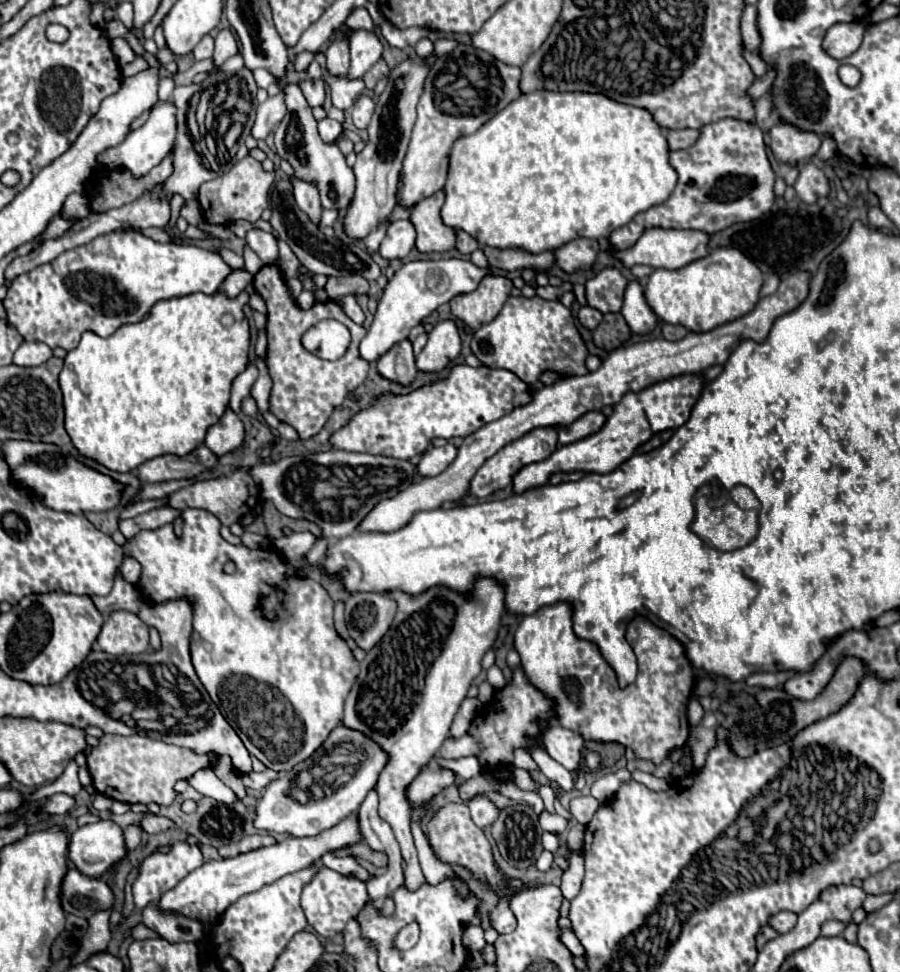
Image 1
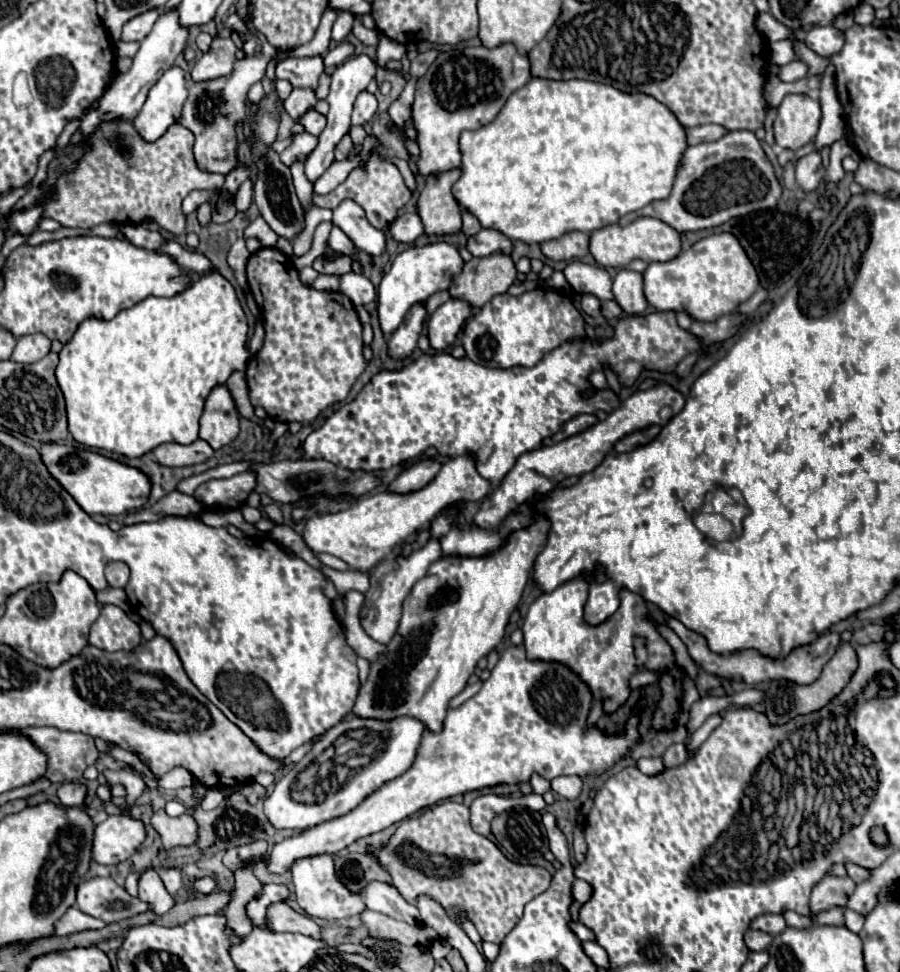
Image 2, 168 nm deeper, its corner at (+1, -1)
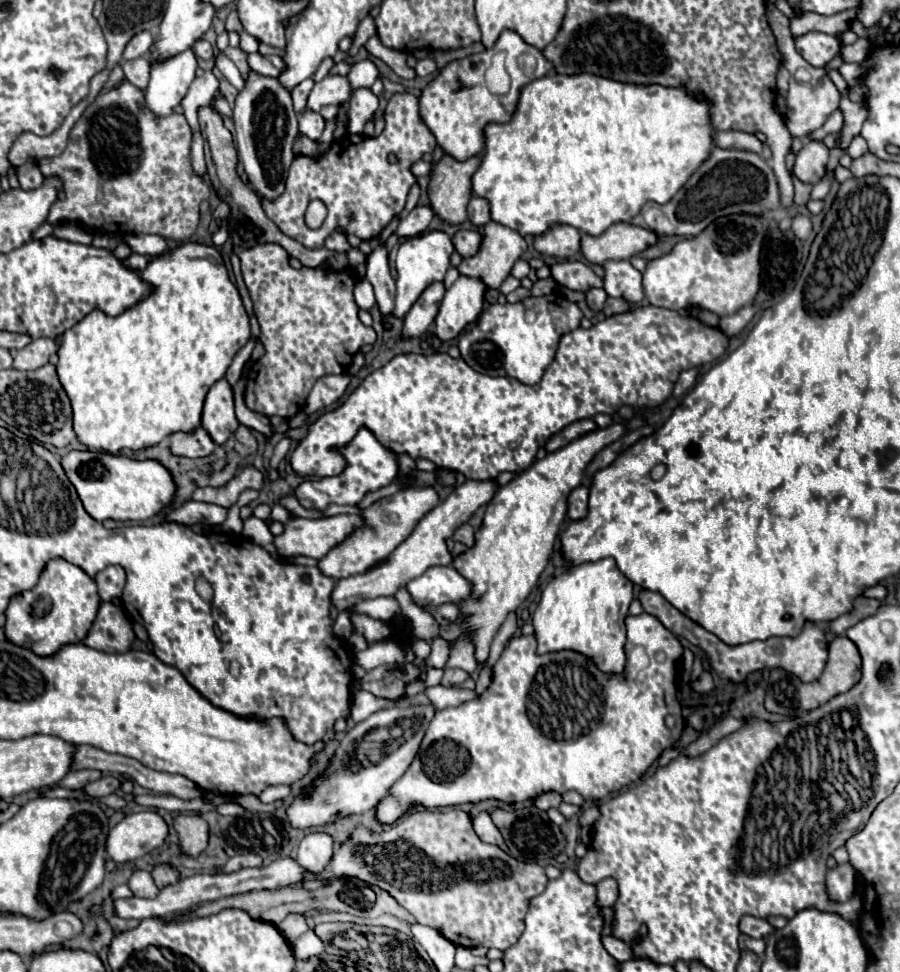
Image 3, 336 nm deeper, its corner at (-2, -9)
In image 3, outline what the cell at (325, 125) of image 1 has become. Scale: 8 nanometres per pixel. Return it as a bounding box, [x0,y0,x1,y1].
[298,108,324,140]

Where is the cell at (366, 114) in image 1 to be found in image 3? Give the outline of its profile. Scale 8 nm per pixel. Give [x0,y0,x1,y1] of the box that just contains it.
[348,88,378,134]

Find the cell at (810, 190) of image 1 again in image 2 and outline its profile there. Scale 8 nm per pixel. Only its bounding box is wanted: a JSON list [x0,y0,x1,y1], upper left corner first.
[795,152,823,192]

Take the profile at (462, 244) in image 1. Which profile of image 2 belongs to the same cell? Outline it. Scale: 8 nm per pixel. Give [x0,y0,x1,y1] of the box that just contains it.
[463,212,481,238]

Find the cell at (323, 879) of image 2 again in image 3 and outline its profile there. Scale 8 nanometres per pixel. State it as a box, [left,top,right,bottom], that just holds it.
[296,832,334,872]

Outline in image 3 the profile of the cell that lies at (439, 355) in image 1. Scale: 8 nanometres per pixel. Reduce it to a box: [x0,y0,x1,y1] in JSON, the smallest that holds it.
[434,276,486,340]

